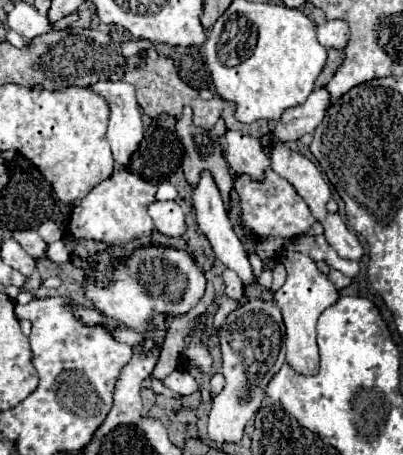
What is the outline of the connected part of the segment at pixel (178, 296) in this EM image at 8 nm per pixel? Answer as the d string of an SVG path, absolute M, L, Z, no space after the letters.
M156 246L136 250L116 266L110 278L114 278L114 284L108 288L96 288L88 278L84 282L86 298L90 298L100 312L134 332L146 330L152 316L158 312L168 312L170 318L188 312L202 298L206 288L204 274L186 250L164 250Z

